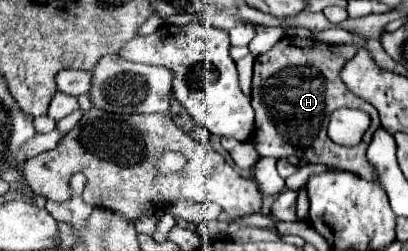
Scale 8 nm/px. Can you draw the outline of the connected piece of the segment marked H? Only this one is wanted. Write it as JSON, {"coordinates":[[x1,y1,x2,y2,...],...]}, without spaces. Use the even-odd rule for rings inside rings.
{"coordinates":[[282,37,266,55,260,55,258,59,256,59,256,63,254,63,254,81,252,81,252,107,254,107,254,111,256,111,256,133,258,133,258,153,262,155,262,157,290,157,290,155,294,155,294,157,298,157,298,159,302,159,302,161,306,161,306,163,322,163,322,165,328,165,328,167,336,167,336,169,348,169,348,171,352,171,352,173,356,173,356,175,360,175,360,177,364,177,364,179,372,179,374,181,374,167,364,167,364,165,368,165,368,161,366,161,366,147,368,147,368,143,370,143,370,137,372,137,372,133,374,133,374,129,376,127,380,127,380,119,378,119,378,111,376,111,376,107,374,105,370,105,370,103,366,103,364,99,360,99,358,95,354,95,354,93,350,93,350,89,344,85,344,81,340,79,340,69,354,57,356,53,354,53,354,49,352,47,346,47,346,45,326,45,326,43,322,43,322,41,316,41,316,39,298,39,298,37],[338,107,360,107,362,111,366,111,368,115,370,115,370,127,368,127,368,131,366,131,366,137,358,143,358,145,354,145,354,147,332,147,332,141,328,139,328,133,326,133,326,129,328,129,328,117,330,117,330,113,334,111,334,109,338,109]]}

